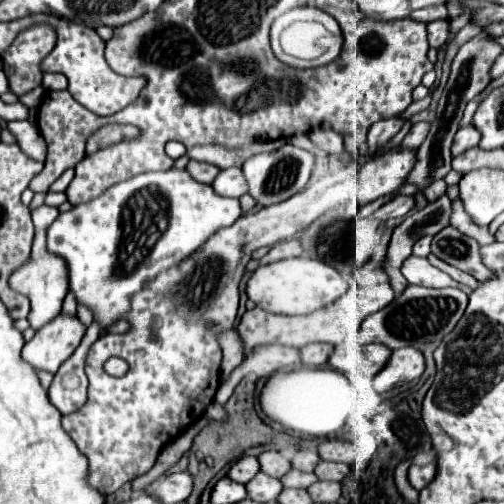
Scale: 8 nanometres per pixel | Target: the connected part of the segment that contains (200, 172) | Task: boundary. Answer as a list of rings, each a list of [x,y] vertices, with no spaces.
[[[190,161],[190,163],[186,165],[186,171],[188,171],[196,181],[200,181],[200,183],[212,183],[220,169],[214,167],[214,165],[208,165],[208,163]]]

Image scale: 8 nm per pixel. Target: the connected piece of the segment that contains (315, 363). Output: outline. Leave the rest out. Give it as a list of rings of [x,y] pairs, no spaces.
[[[312,343],[312,345],[306,345],[300,349],[302,353],[302,365],[306,367],[320,367],[320,365],[326,365],[328,359],[330,359],[330,353],[332,353],[332,345],[328,343]]]

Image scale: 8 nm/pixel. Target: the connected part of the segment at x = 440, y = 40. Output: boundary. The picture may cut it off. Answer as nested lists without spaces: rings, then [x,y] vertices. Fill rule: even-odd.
[[[436,19],[436,21],[428,23],[428,43],[430,43],[430,47],[438,49],[440,45],[444,45],[448,41],[448,27],[450,27],[450,19]]]

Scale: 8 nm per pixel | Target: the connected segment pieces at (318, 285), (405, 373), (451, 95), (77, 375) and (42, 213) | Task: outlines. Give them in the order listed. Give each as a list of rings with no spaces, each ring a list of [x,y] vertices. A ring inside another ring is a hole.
[[[296,257],[258,267],[248,281],[246,293],[258,307],[270,313],[308,315],[334,303],[342,295],[342,291],[346,291],[346,287],[350,287],[348,281],[344,281],[344,277],[334,267],[308,257]]]
[[[414,347],[396,349],[396,351],[392,351],[392,357],[388,359],[386,367],[376,375],[374,387],[378,391],[386,393],[412,379],[420,379],[424,369],[426,369],[426,361],[424,361],[422,351],[418,351]]]
[[[482,31],[478,37],[470,39],[458,49],[450,67],[448,83],[436,107],[436,119],[430,123],[430,133],[424,139],[424,143],[416,149],[416,163],[406,177],[406,183],[416,185],[418,193],[422,193],[430,183],[442,179],[450,171],[450,145],[452,145],[454,133],[460,129],[464,107],[474,95],[478,95],[490,83],[488,71],[490,71],[490,65],[494,63],[494,57],[498,57],[498,53],[502,53],[502,47],[494,43],[486,31]]]
[[[92,323],[86,329],[86,335],[80,341],[78,349],[74,351],[74,355],[54,375],[54,381],[48,389],[48,397],[62,415],[70,415],[86,403],[88,377],[84,371],[84,363],[86,363],[86,355],[90,351],[90,347],[94,345],[94,341],[98,337],[100,337],[100,329],[98,329],[98,325]]]
[[[42,205],[42,207],[32,211],[32,221],[34,221],[34,227],[36,227],[36,235],[34,235],[34,243],[32,243],[32,257],[22,269],[14,271],[14,275],[10,277],[12,289],[24,293],[30,299],[32,311],[28,315],[28,321],[30,321],[30,327],[36,329],[36,331],[60,315],[62,301],[68,293],[66,265],[62,265],[62,261],[58,261],[58,257],[50,257],[50,253],[46,253],[46,229],[52,225],[52,221],[56,217],[58,217],[56,207]]]

